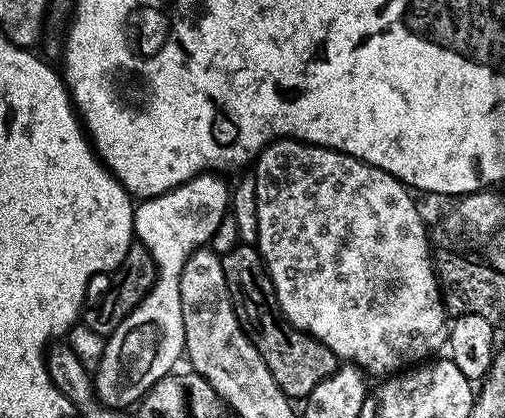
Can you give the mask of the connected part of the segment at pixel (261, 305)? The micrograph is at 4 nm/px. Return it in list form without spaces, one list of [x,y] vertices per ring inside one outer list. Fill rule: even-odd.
[[[239,244],[221,255],[223,276],[227,276],[227,288],[241,321],[245,334],[255,344],[263,364],[275,376],[275,384],[290,400],[304,400],[319,384],[336,372],[338,363],[331,348],[327,348],[319,339],[311,337],[305,331],[297,329],[286,320],[277,304],[277,293],[261,253],[253,244]]]

